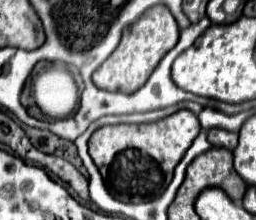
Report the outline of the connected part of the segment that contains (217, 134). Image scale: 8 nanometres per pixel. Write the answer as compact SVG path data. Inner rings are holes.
M211 128L207 132L207 138L209 138L211 146L221 146L221 148L227 148L227 150L233 150L237 146L237 134L221 130L221 128Z

